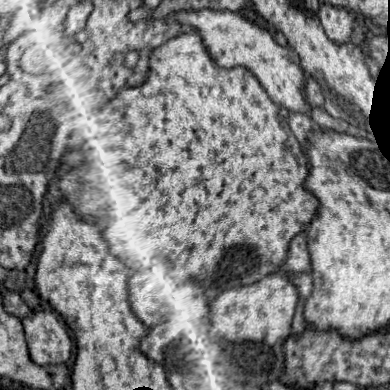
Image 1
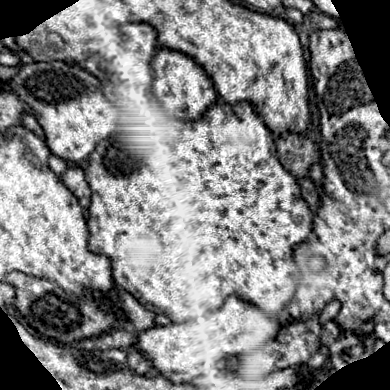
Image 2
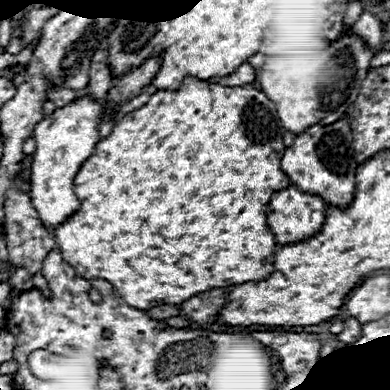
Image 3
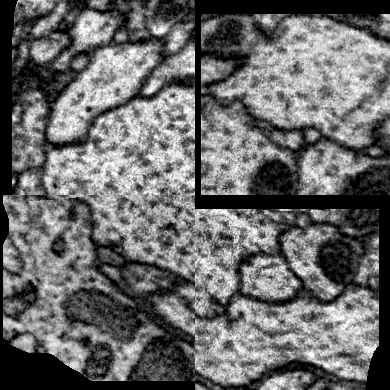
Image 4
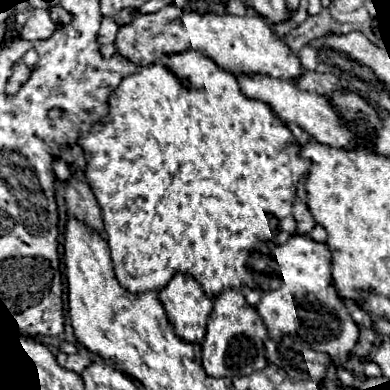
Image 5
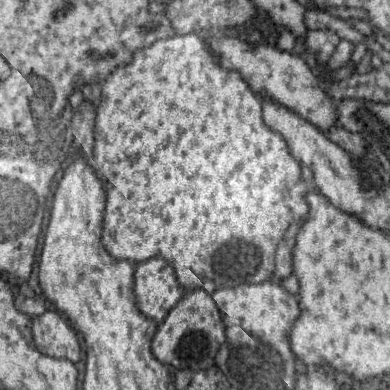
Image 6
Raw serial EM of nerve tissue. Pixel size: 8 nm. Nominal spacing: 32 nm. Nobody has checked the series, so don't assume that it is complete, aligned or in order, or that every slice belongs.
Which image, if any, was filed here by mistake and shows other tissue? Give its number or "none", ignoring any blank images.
none

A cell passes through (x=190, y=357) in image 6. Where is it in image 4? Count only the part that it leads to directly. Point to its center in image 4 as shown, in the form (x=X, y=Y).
(x=326, y=260)

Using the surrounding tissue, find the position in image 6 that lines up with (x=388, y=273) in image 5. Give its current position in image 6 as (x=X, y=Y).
(x=345, y=343)

